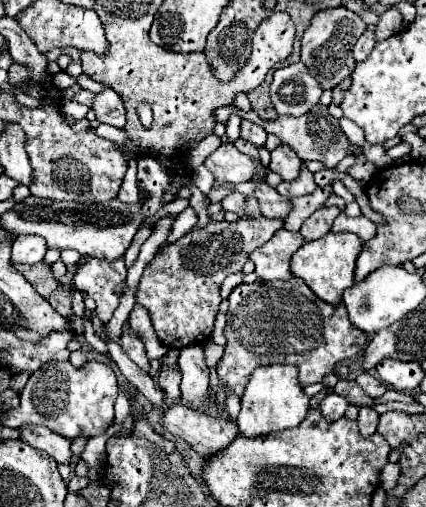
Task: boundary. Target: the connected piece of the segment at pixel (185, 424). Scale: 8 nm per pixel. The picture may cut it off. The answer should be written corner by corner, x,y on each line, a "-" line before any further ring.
184,403
170,405
162,413
160,423
164,431
188,441
192,449
206,457
228,447
228,443
232,443
238,435
236,423
228,417
210,417
206,413
190,409

